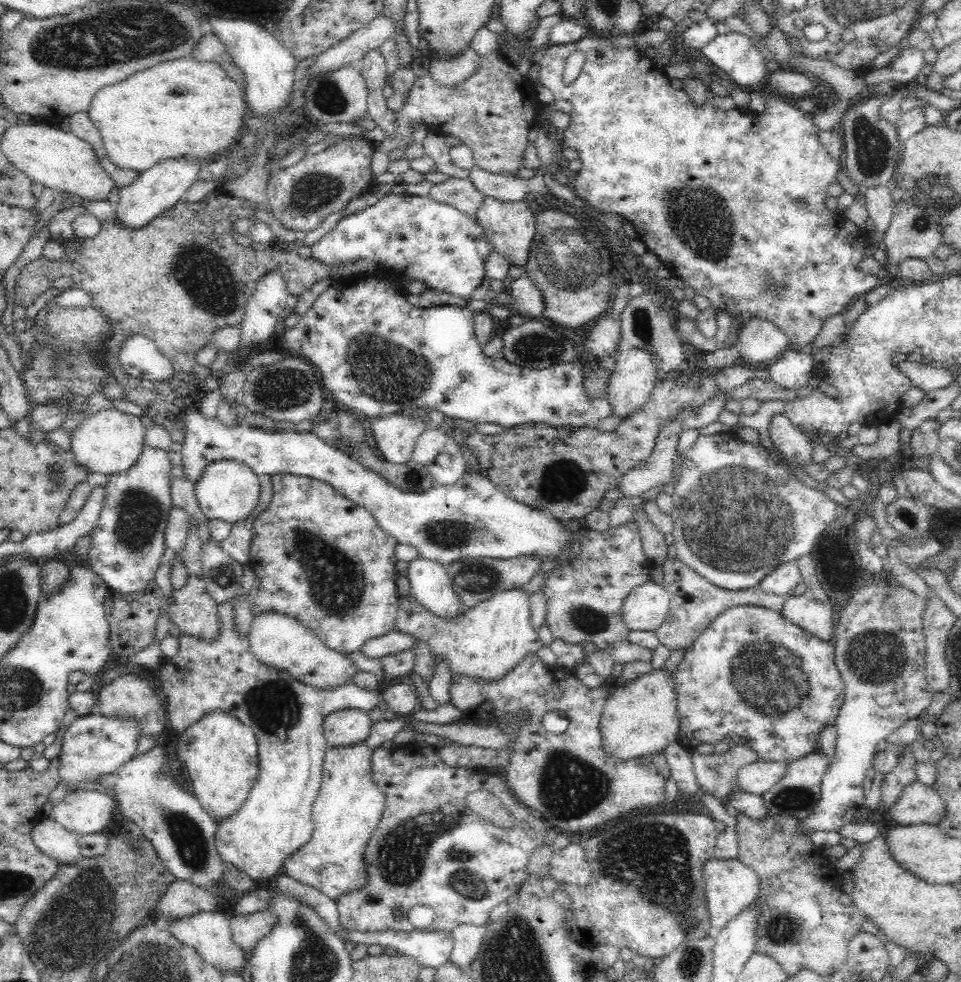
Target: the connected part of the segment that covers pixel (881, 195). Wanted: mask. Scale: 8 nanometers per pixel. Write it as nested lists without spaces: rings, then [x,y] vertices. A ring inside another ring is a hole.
[[[887,185],[875,186],[864,190],[865,208],[870,220],[874,221],[875,232],[883,237],[890,227],[894,214],[894,202]]]

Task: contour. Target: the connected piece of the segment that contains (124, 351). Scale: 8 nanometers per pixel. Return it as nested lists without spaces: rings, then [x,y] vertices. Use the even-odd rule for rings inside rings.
[[[128,334],[124,338],[119,348],[118,361],[122,369],[136,379],[160,382],[171,378],[172,362],[143,334]]]

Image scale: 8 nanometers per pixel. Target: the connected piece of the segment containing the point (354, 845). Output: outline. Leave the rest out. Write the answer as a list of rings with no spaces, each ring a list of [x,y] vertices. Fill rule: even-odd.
[[[402,716],[392,720],[381,718],[372,722],[370,732],[362,743],[326,749],[322,784],[311,810],[312,836],[284,860],[283,872],[298,882],[320,889],[335,901],[336,896],[362,887],[368,878],[364,875],[364,848],[382,819],[386,802],[386,795],[372,780],[371,756],[383,742],[392,740],[402,726]]]

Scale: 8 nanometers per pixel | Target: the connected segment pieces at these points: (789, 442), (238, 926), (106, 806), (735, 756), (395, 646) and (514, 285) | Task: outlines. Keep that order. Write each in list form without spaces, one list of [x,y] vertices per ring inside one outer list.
[[[784,413],[772,415],[768,430],[769,437],[776,443],[777,450],[787,460],[797,464],[811,462],[812,448],[815,444],[804,431],[792,425]]]
[[[270,911],[233,915],[229,918],[233,941],[245,953],[250,953],[258,941],[272,930],[274,924],[276,924],[276,915]]]
[[[78,789],[54,804],[50,818],[75,834],[106,832],[115,806],[116,801],[107,793]]]
[[[740,743],[732,744],[724,752],[701,755],[692,748],[690,753],[696,780],[702,785],[703,790],[717,796],[721,804],[725,804],[732,790],[739,786],[739,768],[759,758],[753,748]]]
[[[395,628],[382,636],[376,636],[376,638],[364,642],[359,651],[366,658],[379,659],[381,656],[396,654],[396,652],[412,648],[412,646],[414,646],[414,637]]]
[[[526,274],[509,278],[506,281],[506,291],[516,302],[515,313],[525,318],[538,318],[544,310],[544,295],[536,283]]]

